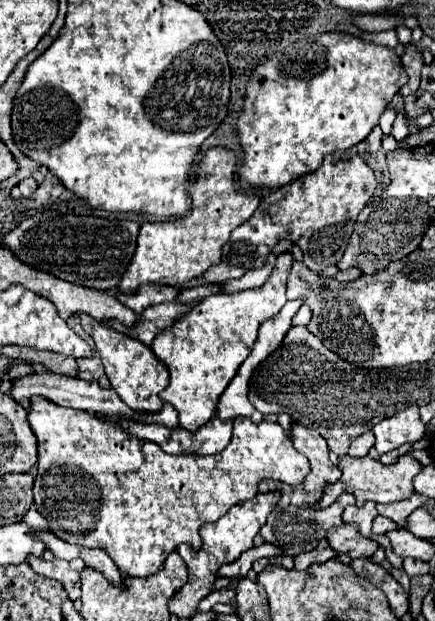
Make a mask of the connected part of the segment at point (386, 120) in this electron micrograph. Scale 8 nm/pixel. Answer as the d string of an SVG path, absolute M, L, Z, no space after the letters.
M386 108L379 122L379 126L384 136L388 136L391 134L392 125L395 118L396 118L395 110L392 108Z

